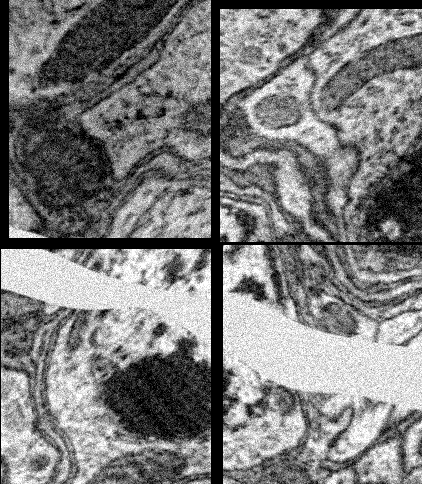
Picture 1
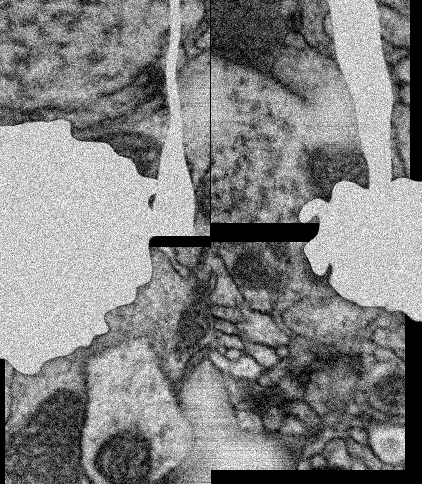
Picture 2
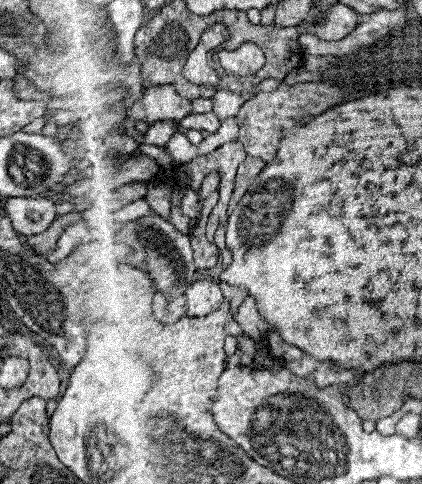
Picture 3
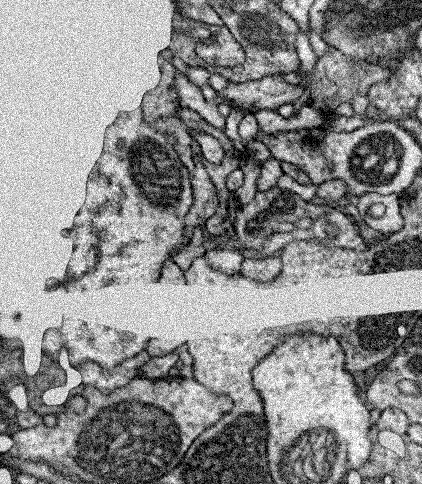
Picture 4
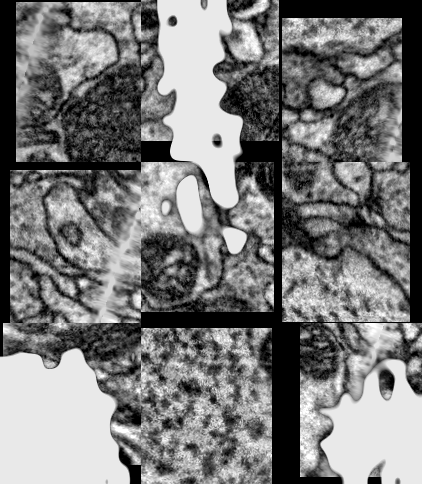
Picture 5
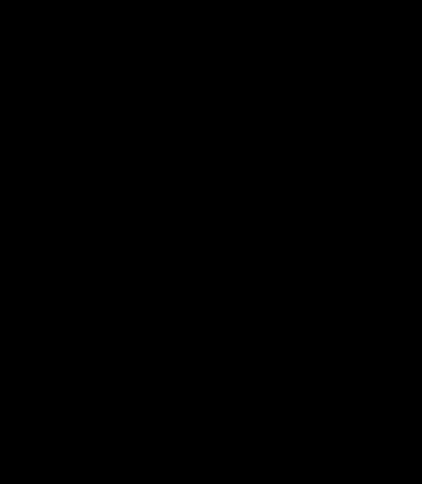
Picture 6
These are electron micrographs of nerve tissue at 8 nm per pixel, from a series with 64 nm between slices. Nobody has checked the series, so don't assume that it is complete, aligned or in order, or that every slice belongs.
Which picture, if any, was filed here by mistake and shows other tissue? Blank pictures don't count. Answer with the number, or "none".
1

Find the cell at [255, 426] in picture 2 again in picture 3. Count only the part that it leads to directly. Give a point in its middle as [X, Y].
[188, 206]

